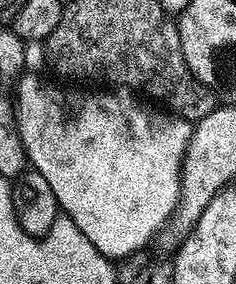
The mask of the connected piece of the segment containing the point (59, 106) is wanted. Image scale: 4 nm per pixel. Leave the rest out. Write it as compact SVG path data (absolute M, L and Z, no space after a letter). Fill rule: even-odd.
M37 74L27 75L20 75L17 80L19 81L17 119L20 138L23 141L23 148L30 167L39 172L45 178L45 182L49 182L49 186L53 186L53 194L59 197L62 207L70 210L69 215L73 222L84 232L85 237L89 238L89 242L93 242L93 246L97 246L97 250L104 256L116 258L115 256L127 256L130 252L141 251L158 234L159 227L170 218L171 211L174 208L176 211L177 205L180 203L183 190L183 159L187 156L187 147L191 142L192 121L181 120L174 114L153 116L148 110L138 109L137 106L118 104L113 98L96 96L86 96L84 98L74 96L73 98L65 94L57 94L52 88L41 87ZM83 200L85 203L91 204L91 208L79 208L82 206Z

